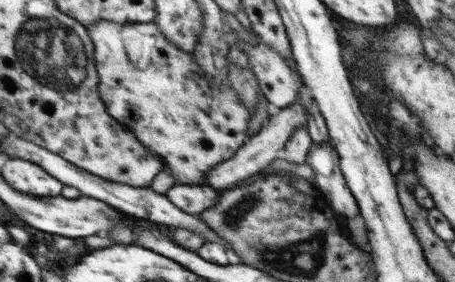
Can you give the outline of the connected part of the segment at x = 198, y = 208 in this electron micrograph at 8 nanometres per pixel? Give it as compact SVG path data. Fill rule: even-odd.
M177 183L171 186L164 195L177 209L191 215L199 215L211 204L215 204L219 198L219 193L209 185L181 185Z

